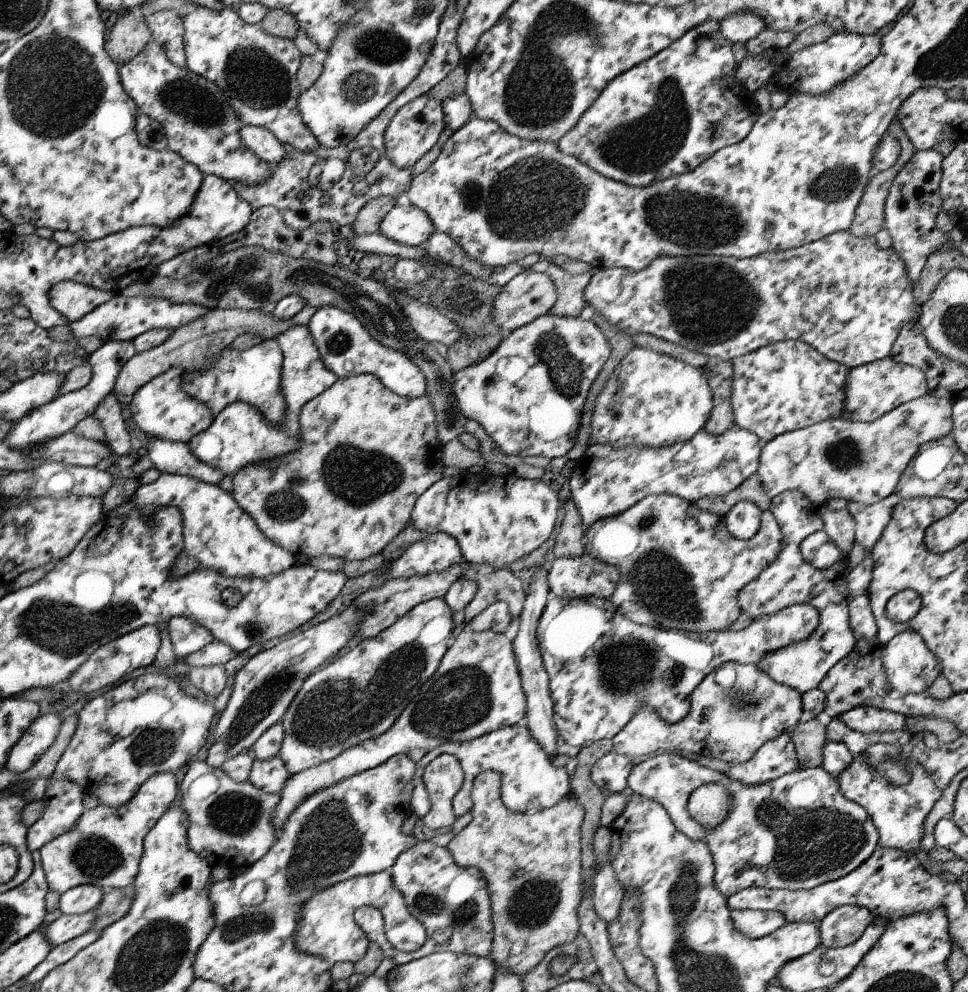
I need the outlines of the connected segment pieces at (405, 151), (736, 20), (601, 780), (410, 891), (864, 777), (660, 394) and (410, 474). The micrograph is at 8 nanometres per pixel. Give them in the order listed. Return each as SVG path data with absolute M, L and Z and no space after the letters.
M426 96L412 99L399 108L384 133L385 153L388 160L399 169L408 169L416 164L438 140L446 127L441 100Z
M736 13L727 16L720 22L720 34L730 44L746 43L754 38L760 31L766 29L766 23L758 15L752 13Z
M611 751L594 764L591 779L599 788L610 792L626 792L627 778L636 762L626 754Z
M432 841L417 842L407 851L400 854L399 858L391 866L395 887L401 892L407 904L409 913L416 917L427 932L427 939L418 950L412 952L396 951L392 948L381 949L386 957L391 958L396 965L410 963L411 960L419 959L432 953L450 951L456 954L476 955L479 957L490 956L494 944L492 896L489 892L489 884L481 868L461 867L456 864L455 857L447 847L437 846Z
M854 756L852 764L836 780L839 782L840 792L848 800L865 808L872 818L879 832L877 846L902 849L909 853L919 848L924 819L943 793L928 774L919 779L910 778L901 786L894 785L879 771L866 764L862 756Z
M634 347L621 361L620 364L615 368L614 372L610 375L609 380L604 386L602 392L597 397L596 407L594 409L592 418L592 434L588 441L588 447L594 443L602 443L612 445L617 451L623 446L631 447L632 443L638 443L645 447L663 447L670 446L679 442L686 442L690 440L699 430L705 428L705 424L709 419L713 407L713 394L711 387L707 381L708 373L706 368L694 367L689 364L676 360L670 356L662 353L657 353L653 350Z
M362 373L350 376L350 378L337 378L330 388L304 404L302 414L299 416L299 428L302 431L299 432L301 443L298 448L288 452L287 455L279 456L277 459L247 464L233 477L231 495L235 497L240 508L243 508L244 512L256 520L260 530L269 539L296 556L305 554L311 558L328 554L328 556L340 557L346 561L366 560L370 556L380 554L397 534L400 534L409 523L412 524L413 509L420 496L423 496L432 486L444 479L442 475L445 467L443 463L444 444L439 439L438 420L433 400L426 393L416 398L400 396L384 386L376 377L376 375Z

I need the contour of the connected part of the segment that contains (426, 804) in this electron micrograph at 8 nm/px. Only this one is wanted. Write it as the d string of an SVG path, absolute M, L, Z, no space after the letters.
M516 723L509 727L502 727L488 734L472 739L471 741L441 743L439 747L427 752L420 761L415 763L414 781L415 790L411 796L411 809L419 818L426 816L431 809L431 797L426 790L423 775L426 767L432 760L443 754L455 756L461 764L465 777L462 788L454 795L453 811L457 816L470 812L474 806L471 792L474 790L476 778L484 771L494 770L501 774L502 800L505 805L517 813L540 811L540 808L548 808L558 804L562 799L572 793L571 779L568 777L565 767L556 768L552 765L552 757L539 748L539 742L535 740L525 723Z

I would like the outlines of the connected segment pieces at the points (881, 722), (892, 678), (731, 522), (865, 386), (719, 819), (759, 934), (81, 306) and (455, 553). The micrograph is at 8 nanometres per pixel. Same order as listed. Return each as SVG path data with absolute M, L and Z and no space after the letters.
M872 705L856 707L839 716L848 728L861 733L892 732L905 728L906 716Z
M904 631L895 636L884 645L882 654L882 664L889 678L890 691L894 695L923 693L943 672L940 659L926 646L924 639L914 631Z
M752 501L737 502L724 517L730 534L740 540L752 538L761 525L763 511Z
M888 356L849 370L845 381L845 412L841 418L849 421L873 421L897 406L928 394L925 372L920 368L896 362Z
M710 783L696 788L689 795L687 809L705 829L715 829L723 823L733 807L733 798L723 784Z
M736 909L730 912L735 929L749 939L759 939L783 927L787 920L778 911Z
M60 281L48 291L52 306L67 318L68 324L80 320L94 307L109 301L116 294L93 289L84 283Z
M434 533L434 534L431 534L430 536L428 536L428 538L424 539L424 540L421 540L421 541L418 541L418 542L415 542L413 544L412 547L410 547L406 553L404 553L397 561L394 561L393 564L392 564L392 570L390 571L387 571L386 573L382 573L381 574L389 574L389 578L388 580L390 579L397 579L398 577L413 577L414 575L427 575L427 574L430 574L430 573L433 573L433 572L442 572L442 571L446 571L448 567L451 567L452 564L458 564L460 561L464 561L464 558L463 558L463 553L461 552L460 550L460 547L459 547L459 543L458 541L455 539L455 537L453 536L450 536L448 533Z

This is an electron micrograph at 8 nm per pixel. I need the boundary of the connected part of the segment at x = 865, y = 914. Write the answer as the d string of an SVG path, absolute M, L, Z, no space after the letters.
M842 905L829 912L819 921L820 944L826 948L845 947L856 942L874 918L870 910L858 905Z

